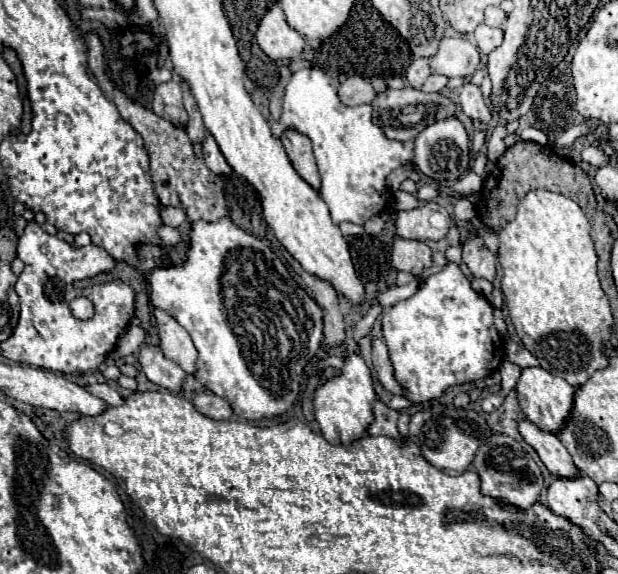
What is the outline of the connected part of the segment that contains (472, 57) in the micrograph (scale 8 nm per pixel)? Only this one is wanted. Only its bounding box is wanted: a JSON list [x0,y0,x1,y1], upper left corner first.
[431,35,479,77]

